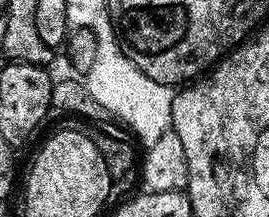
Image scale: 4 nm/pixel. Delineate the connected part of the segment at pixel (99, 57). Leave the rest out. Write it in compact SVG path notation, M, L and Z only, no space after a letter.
M111 17L107 20L107 32L99 32L99 28L95 28L95 24L87 24L87 20L73 20L70 24L72 29L93 30L97 38L96 61L85 74L85 83L93 98L117 120L119 118L125 122L144 143L144 147L152 146L163 133L170 131L174 89L149 78L128 58Z

